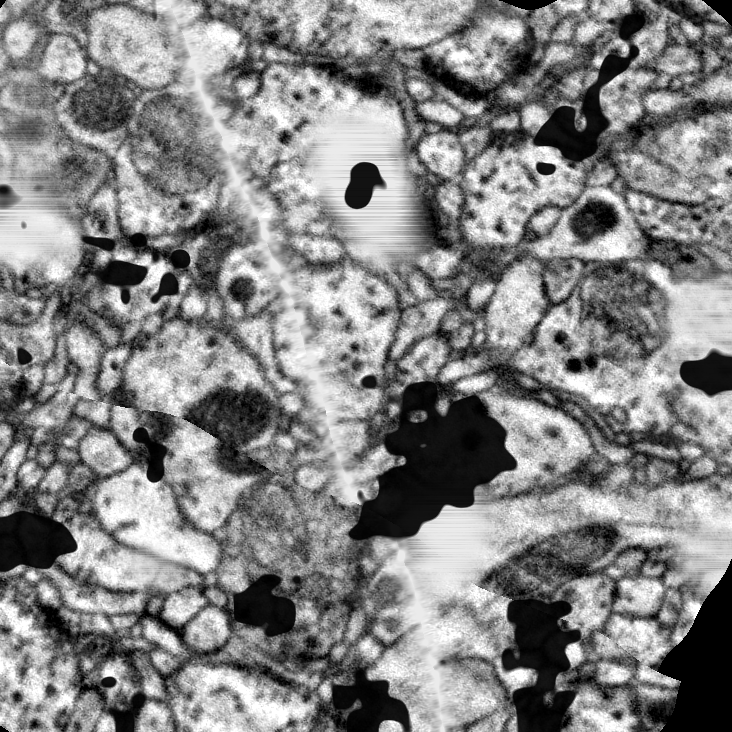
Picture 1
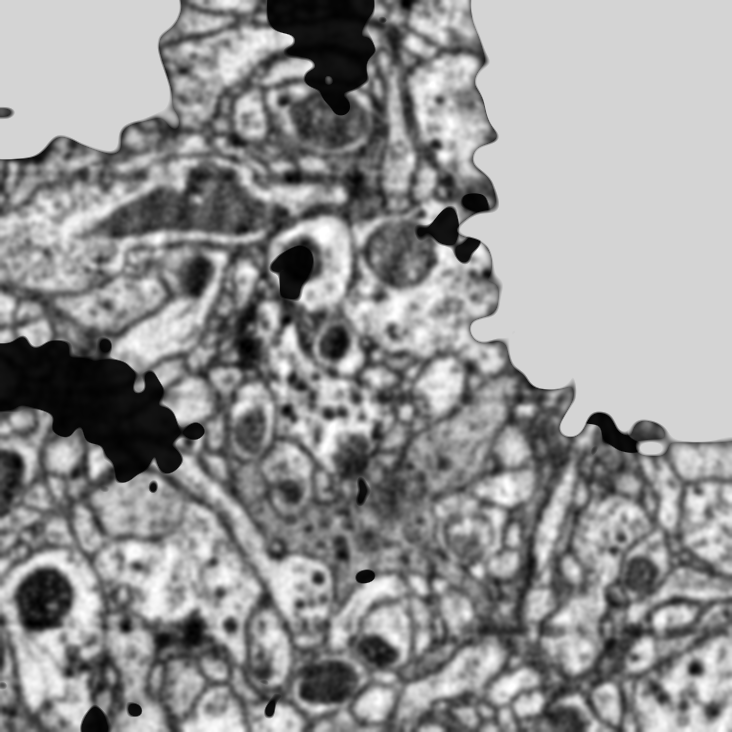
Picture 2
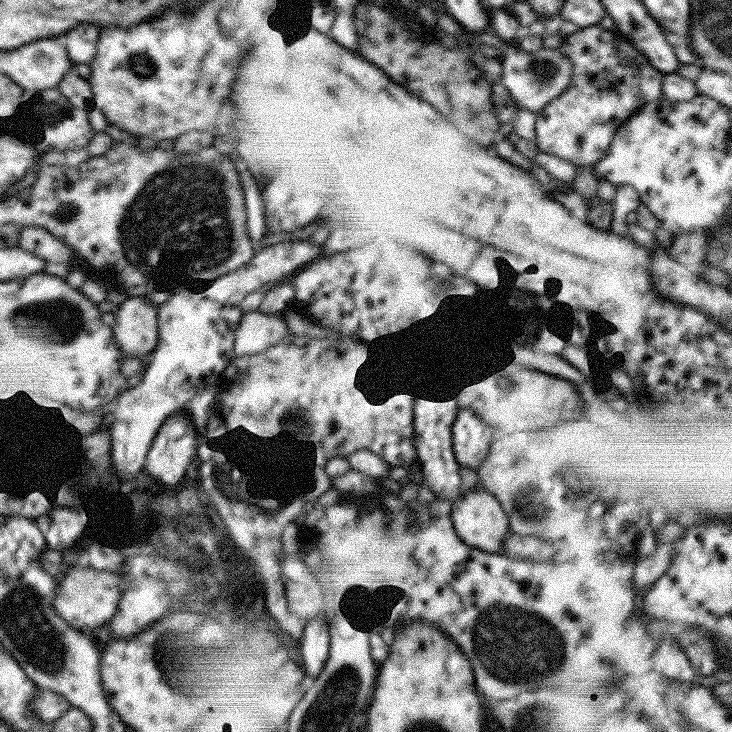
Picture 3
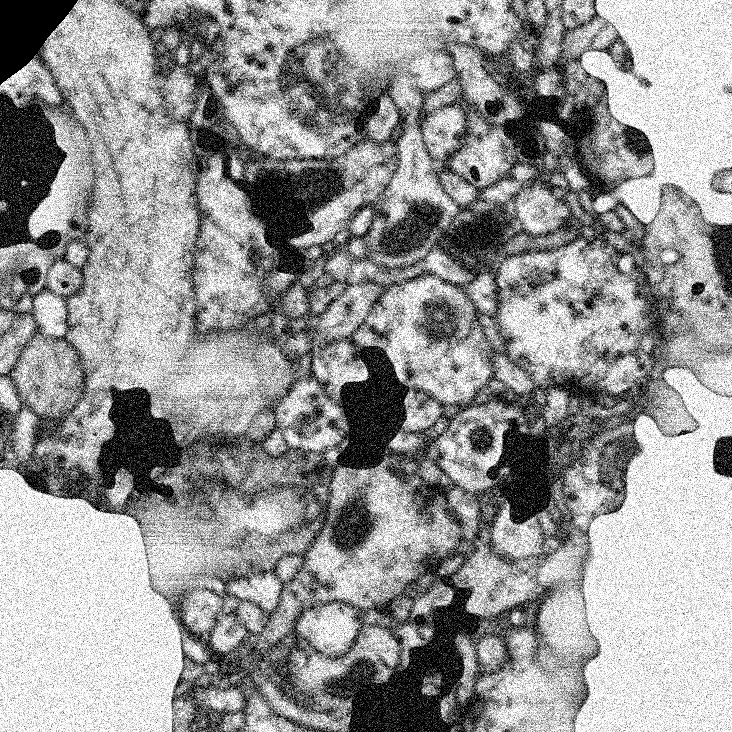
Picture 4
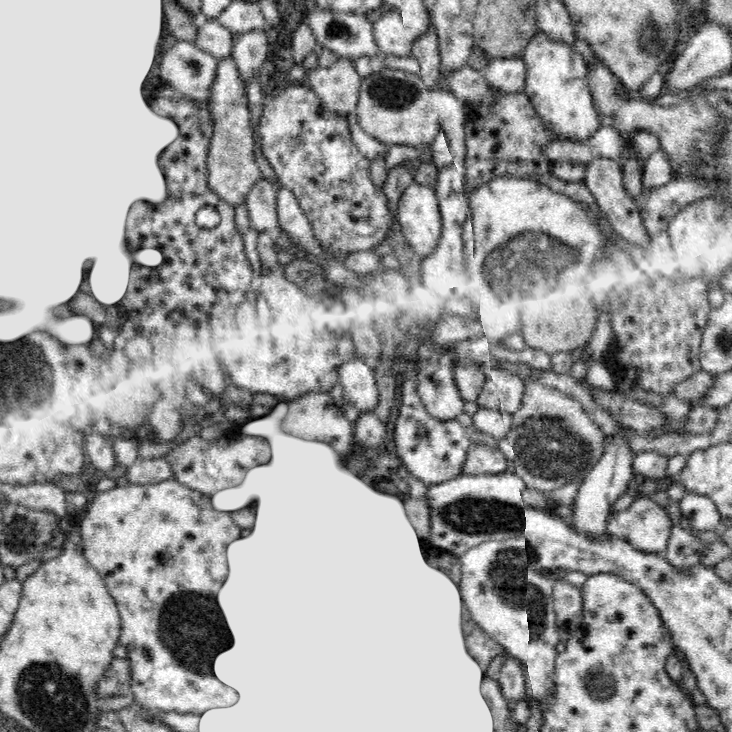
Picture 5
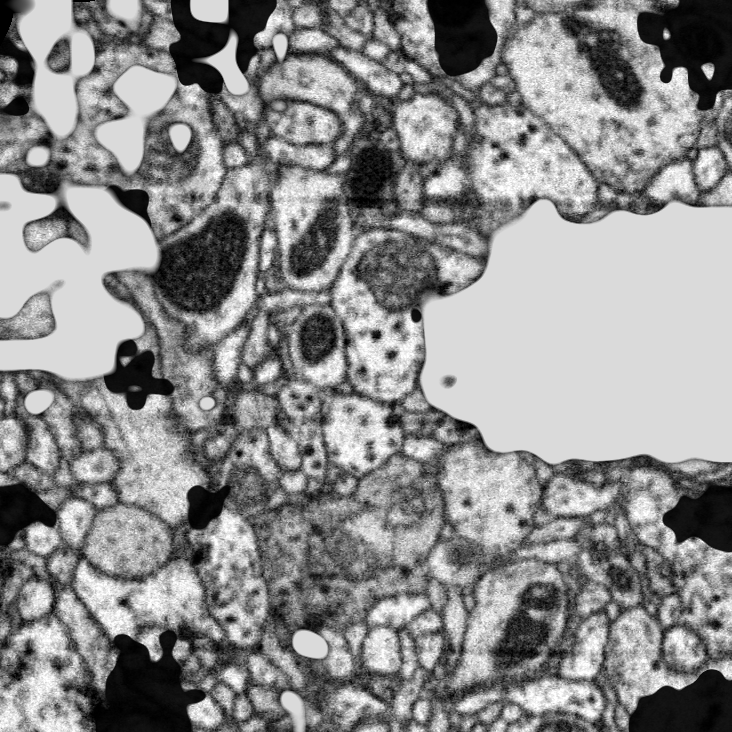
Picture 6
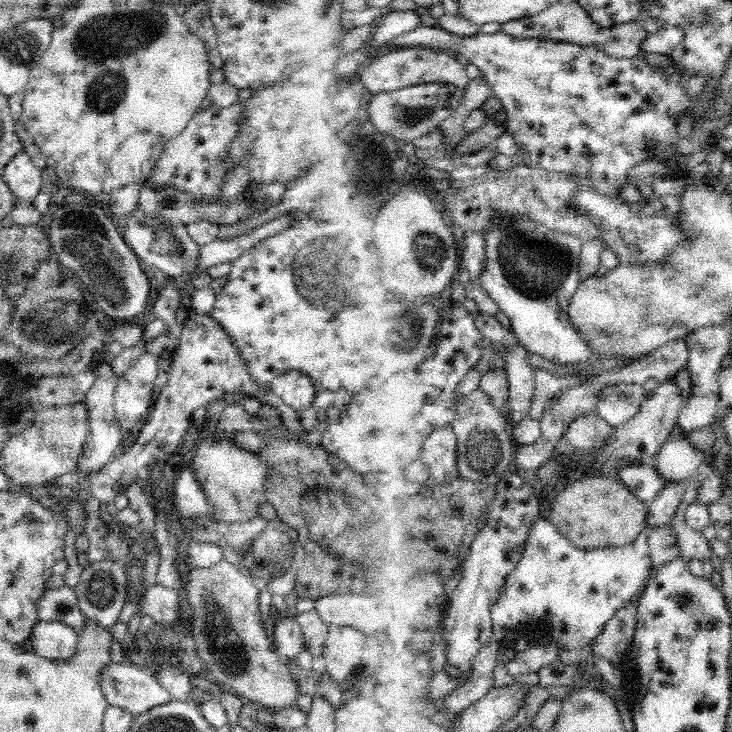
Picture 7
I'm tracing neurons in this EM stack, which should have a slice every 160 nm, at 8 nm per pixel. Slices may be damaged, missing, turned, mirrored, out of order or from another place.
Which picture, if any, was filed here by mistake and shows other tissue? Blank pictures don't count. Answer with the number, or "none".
3

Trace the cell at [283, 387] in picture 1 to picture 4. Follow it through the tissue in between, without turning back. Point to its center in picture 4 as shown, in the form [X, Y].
[400, 441]

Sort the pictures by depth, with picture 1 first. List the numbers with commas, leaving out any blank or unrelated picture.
1, 4, 6, 7, 2, 5

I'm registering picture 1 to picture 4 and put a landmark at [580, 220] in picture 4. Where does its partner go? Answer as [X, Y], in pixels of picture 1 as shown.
[418, 100]

